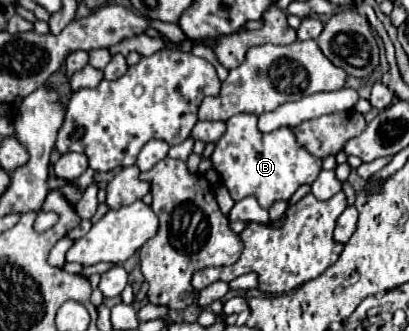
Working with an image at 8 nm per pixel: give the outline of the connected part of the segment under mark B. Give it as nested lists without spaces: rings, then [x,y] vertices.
[[[244,113],[226,121],[228,129],[216,141],[212,165],[222,177],[222,183],[228,187],[234,201],[252,195],[264,209],[268,209],[274,201],[288,201],[300,185],[314,183],[322,171],[322,159],[316,159],[304,147],[300,147],[288,127],[280,127],[272,133],[262,133],[256,127],[256,121],[256,115]]]

